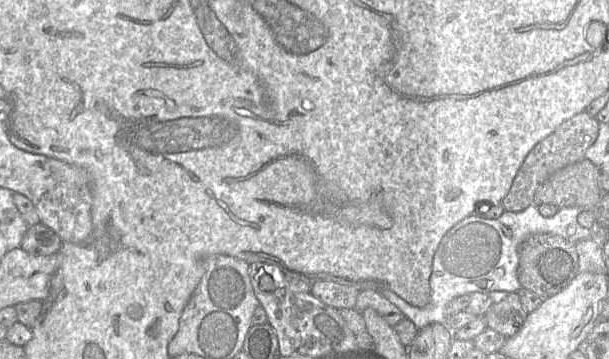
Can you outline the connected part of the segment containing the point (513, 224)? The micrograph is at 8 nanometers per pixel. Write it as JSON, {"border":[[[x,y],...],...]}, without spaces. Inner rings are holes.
{"border":[[[531,204],[520,212],[504,211],[497,219],[483,217],[477,208],[477,213],[471,214],[454,226],[442,237],[432,260],[432,273],[429,279],[431,287],[431,302],[425,308],[418,308],[406,302],[390,290],[377,291],[399,308],[406,318],[410,319],[418,331],[432,323],[445,324],[447,320],[446,306],[461,295],[475,292],[489,293],[492,291],[518,292],[522,286],[518,280],[517,269],[519,265],[518,246],[531,234],[552,233],[564,237],[572,243],[592,238],[591,230],[579,225],[577,216],[583,211],[580,207],[560,208],[552,217],[544,217],[536,204]]]}

